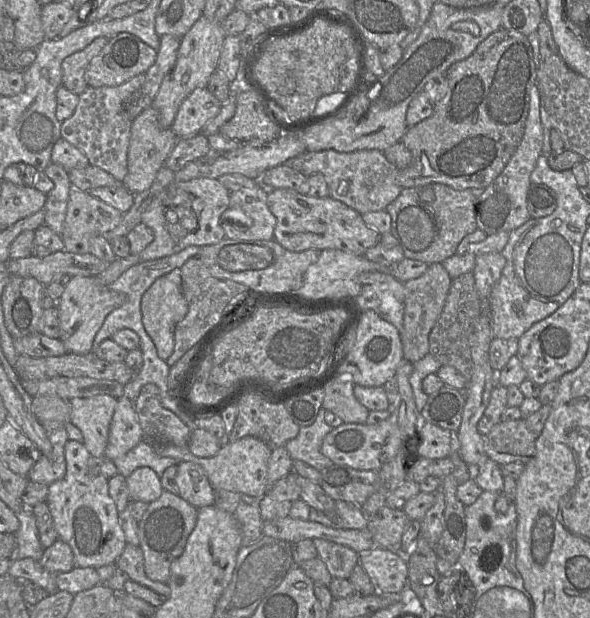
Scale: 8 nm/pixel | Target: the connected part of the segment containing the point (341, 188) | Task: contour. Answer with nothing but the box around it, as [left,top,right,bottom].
[286,149,403,214]

